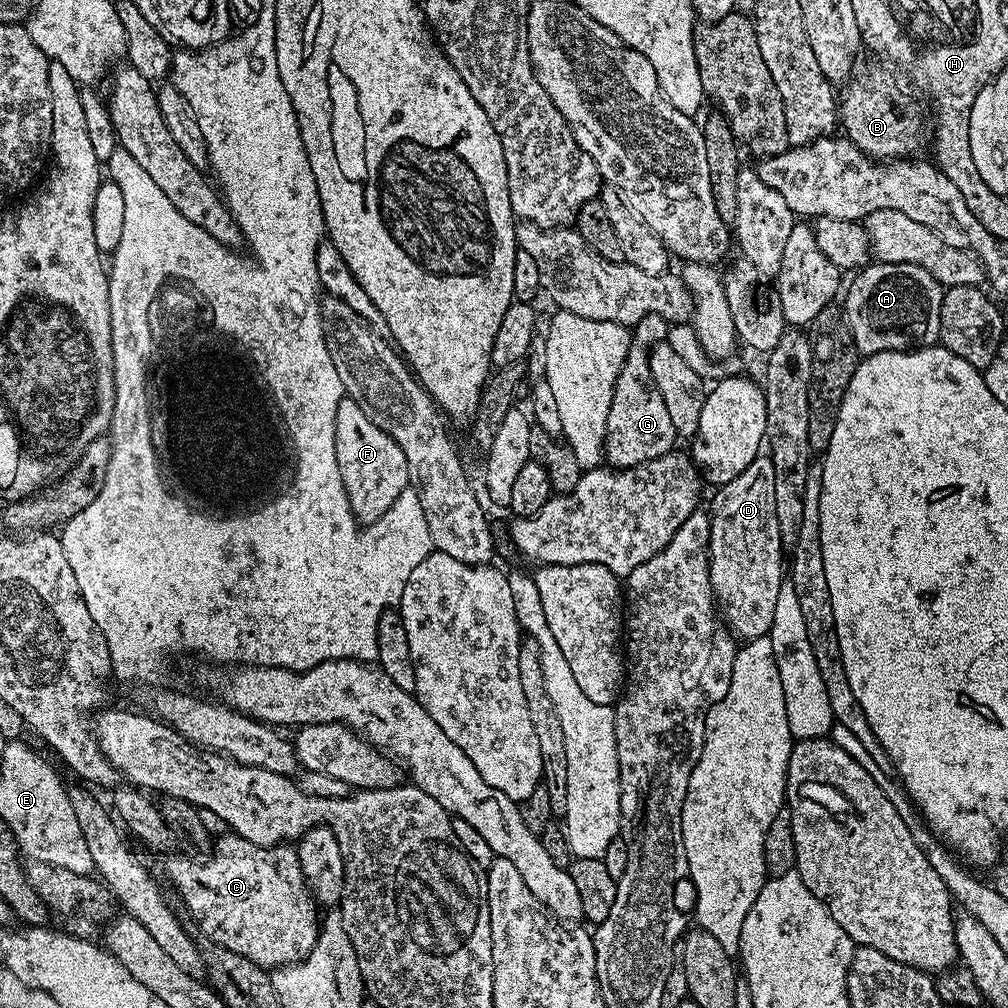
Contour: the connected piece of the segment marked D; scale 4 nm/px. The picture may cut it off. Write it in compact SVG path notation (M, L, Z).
M761 454L728 484L715 489L716 497L710 507L710 542L708 543L708 573L718 616L729 633L747 642L759 636L768 636L772 631L774 606L778 602L781 586L786 582L786 546L780 537L778 514L774 510L774 462L771 456Z

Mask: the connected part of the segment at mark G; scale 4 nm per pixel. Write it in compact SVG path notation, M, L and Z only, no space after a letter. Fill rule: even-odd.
M646 314L631 329L627 356L616 379L615 394L612 396L610 414L607 416L607 438L604 441L605 461L613 469L636 468L675 449L674 442L677 442L678 435L666 402L662 399L661 391L653 380L648 358L653 345L667 341L669 327L670 322L662 318L660 314Z

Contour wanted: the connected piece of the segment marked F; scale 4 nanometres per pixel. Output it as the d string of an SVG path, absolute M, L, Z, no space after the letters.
M349 398L338 402L338 418L334 418L334 454L338 458L350 510L361 526L376 524L378 518L394 506L394 498L410 487L406 454L402 454L398 442L394 442L386 430L378 430L358 403Z

